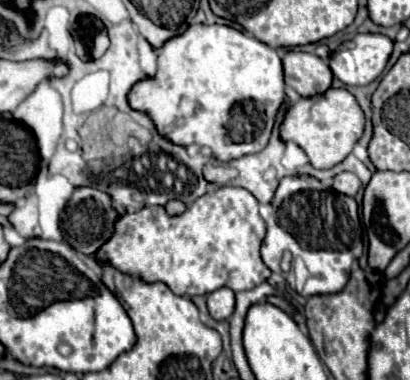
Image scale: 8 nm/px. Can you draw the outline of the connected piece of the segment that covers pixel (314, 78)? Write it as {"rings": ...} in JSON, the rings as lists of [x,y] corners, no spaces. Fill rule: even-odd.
{"rings":[[[291,50],[283,56],[283,68],[287,86],[303,98],[323,94],[331,88],[333,72],[329,64],[315,54]]]}

